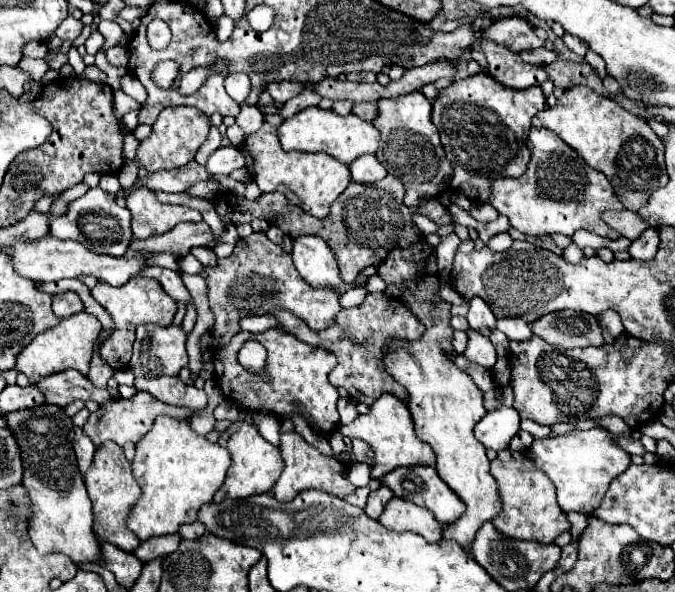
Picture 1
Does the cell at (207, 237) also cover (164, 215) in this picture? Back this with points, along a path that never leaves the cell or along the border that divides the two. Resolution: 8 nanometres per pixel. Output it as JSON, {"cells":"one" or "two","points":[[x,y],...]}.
{"cells":"two","points":[[134,239],[144,240],[151,236],[165,234],[165,232],[169,232],[169,230],[172,230],[180,223],[199,223],[202,221]]}

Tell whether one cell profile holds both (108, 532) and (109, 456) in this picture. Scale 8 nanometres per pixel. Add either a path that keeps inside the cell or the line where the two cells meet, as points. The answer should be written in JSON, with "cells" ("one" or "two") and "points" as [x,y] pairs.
{"cells":"one","points":[[117,494]]}

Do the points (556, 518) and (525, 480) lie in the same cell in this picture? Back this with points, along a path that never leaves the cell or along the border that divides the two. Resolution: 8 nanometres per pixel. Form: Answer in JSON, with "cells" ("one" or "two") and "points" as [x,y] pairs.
{"cells":"one","points":[[544,517],[534,502]]}

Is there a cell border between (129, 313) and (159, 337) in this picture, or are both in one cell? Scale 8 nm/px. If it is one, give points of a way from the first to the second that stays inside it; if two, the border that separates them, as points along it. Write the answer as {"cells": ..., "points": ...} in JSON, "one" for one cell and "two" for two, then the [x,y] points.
{"cells":"two","points":[[128,367],[132,356],[132,347],[134,341],[136,340],[136,329],[140,325],[150,323],[164,327],[172,325]]}

